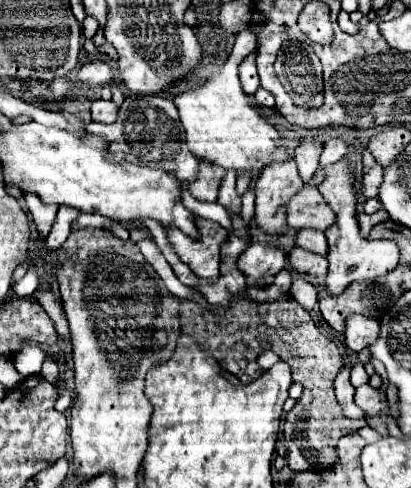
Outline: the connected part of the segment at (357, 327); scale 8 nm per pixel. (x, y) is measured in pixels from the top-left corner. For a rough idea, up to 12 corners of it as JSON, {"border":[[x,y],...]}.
{"border":[[348,315],[344,325],[348,349],[358,353],[378,337],[378,319]]}

